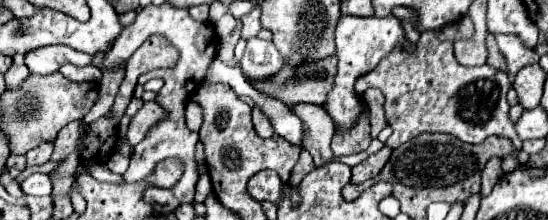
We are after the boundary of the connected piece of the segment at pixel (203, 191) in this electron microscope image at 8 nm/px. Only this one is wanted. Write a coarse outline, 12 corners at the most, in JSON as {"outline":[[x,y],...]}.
{"outline":[[209,174],[201,175],[194,201],[204,203],[212,192]]}

